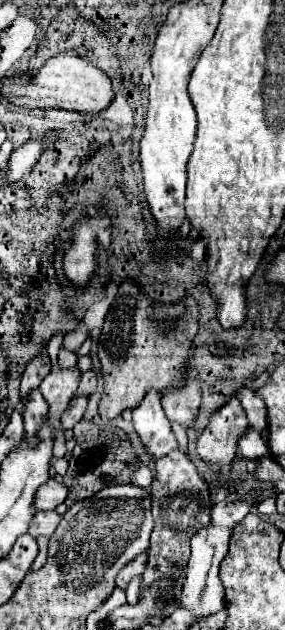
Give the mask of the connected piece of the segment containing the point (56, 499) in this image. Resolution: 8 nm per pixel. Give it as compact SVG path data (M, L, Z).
M50 480L46 484L42 484L38 488L38 494L36 494L36 510L54 510L58 504L62 504L66 500L66 486L56 482L56 480Z

